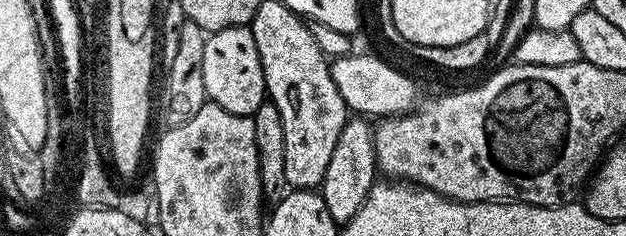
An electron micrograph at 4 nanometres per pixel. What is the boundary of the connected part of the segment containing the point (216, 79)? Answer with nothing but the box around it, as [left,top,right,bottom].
[203,27,267,116]

